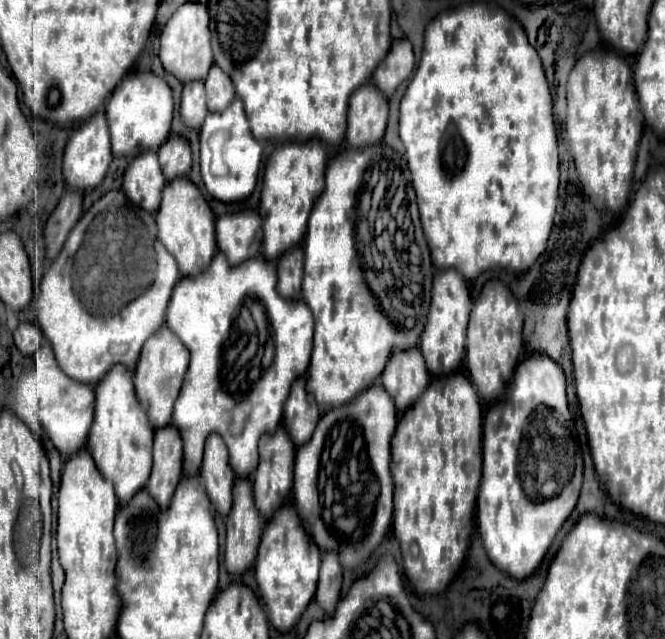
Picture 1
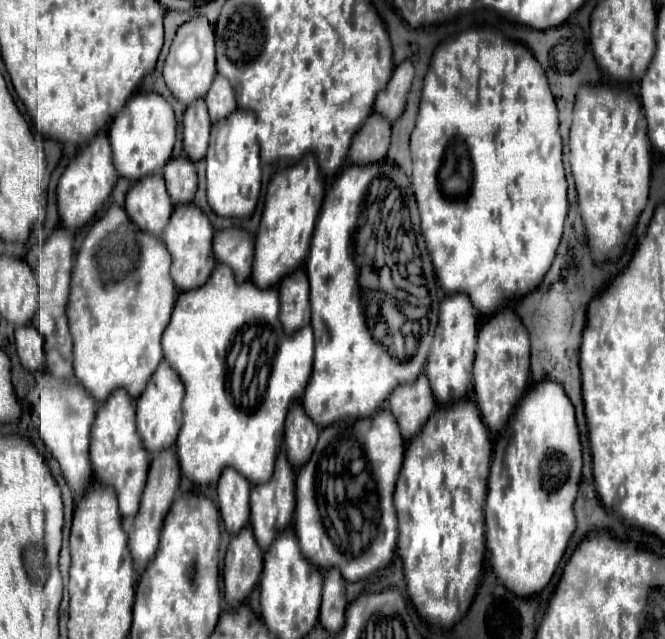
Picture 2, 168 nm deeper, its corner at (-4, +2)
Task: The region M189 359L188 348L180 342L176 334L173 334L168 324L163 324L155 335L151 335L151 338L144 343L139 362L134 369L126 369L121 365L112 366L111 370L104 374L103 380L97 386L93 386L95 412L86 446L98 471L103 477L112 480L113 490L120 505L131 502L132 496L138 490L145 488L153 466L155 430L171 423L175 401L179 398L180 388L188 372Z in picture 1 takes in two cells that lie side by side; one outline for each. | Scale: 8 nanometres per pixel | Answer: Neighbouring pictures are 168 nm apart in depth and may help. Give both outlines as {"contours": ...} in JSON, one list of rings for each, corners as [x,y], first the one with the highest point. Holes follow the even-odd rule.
{"contours":[[[[163,324],[155,335],[147,339],[140,353],[139,362],[134,368],[134,385],[137,398],[148,412],[149,423],[154,430],[159,427],[168,426],[171,423],[175,401],[179,398],[180,388],[188,372],[190,355],[188,348],[180,342],[176,334],[168,328],[168,324]]],[[[112,366],[111,370],[104,374],[104,378],[97,386],[93,386],[95,393],[95,412],[93,422],[87,439],[89,455],[93,459],[98,471],[103,477],[111,479],[113,490],[119,500],[119,504],[131,502],[132,496],[138,490],[145,488],[153,466],[153,439],[155,430],[148,420],[148,412],[141,406],[134,385],[134,369],[126,369],[125,366]]]]}

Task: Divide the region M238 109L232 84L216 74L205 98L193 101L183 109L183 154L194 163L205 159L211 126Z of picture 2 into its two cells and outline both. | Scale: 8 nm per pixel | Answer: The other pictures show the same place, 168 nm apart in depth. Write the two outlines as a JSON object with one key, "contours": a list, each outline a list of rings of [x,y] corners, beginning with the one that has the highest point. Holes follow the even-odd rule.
{"contours":[[[[216,74],[212,86],[205,97],[210,122],[215,124],[229,117],[229,114],[238,109],[232,84],[227,77]]],[[[205,98],[193,101],[192,105],[183,109],[183,154],[194,163],[205,159],[209,147],[209,135],[211,133],[210,117]]]]}

